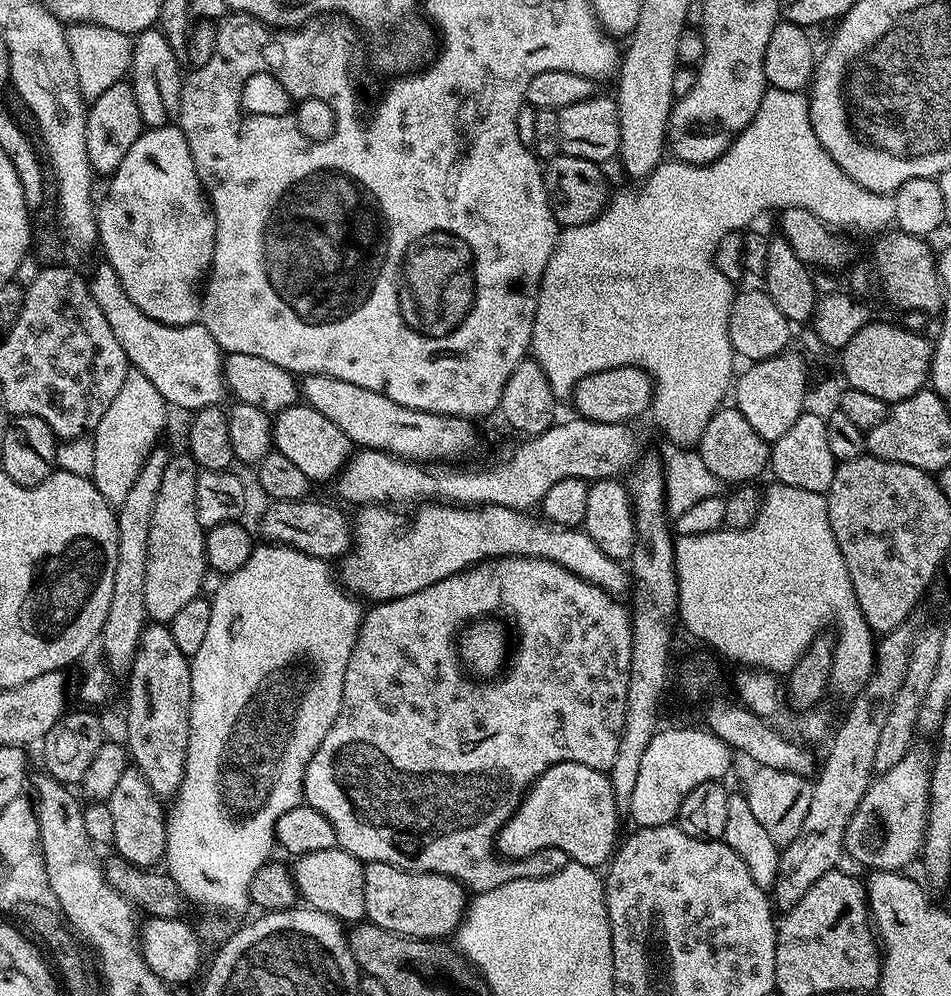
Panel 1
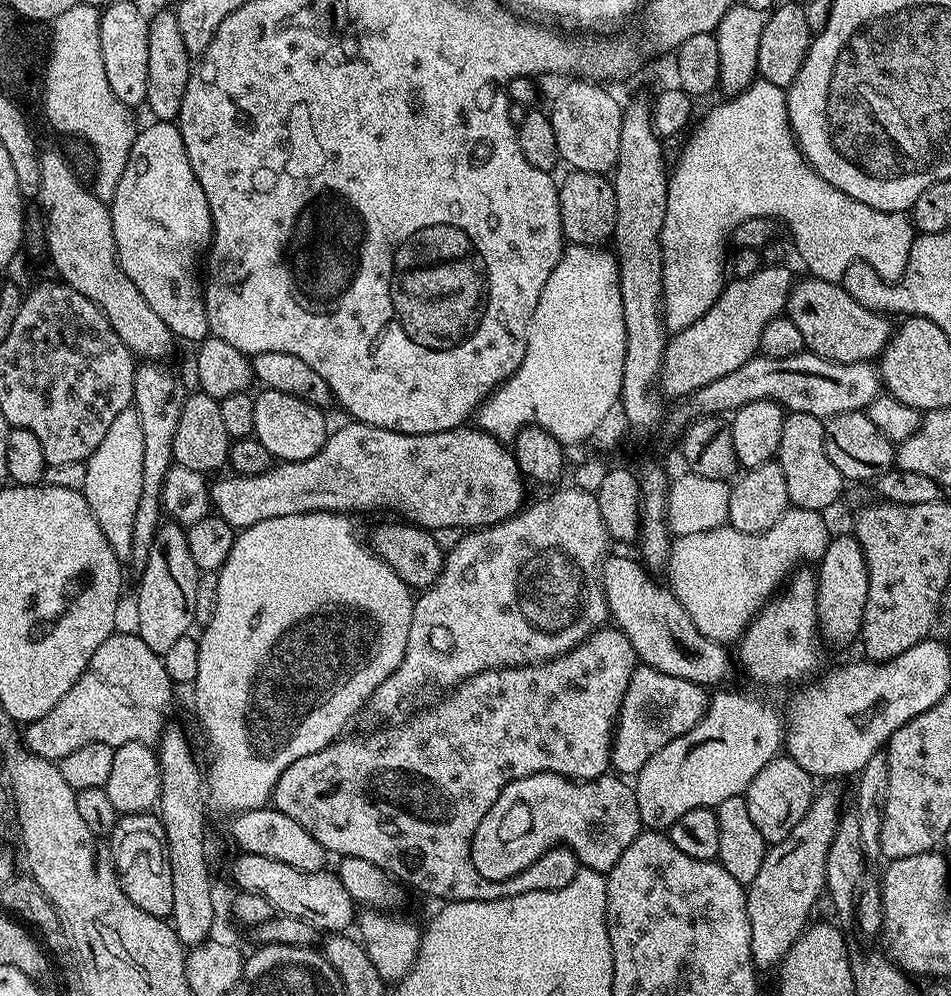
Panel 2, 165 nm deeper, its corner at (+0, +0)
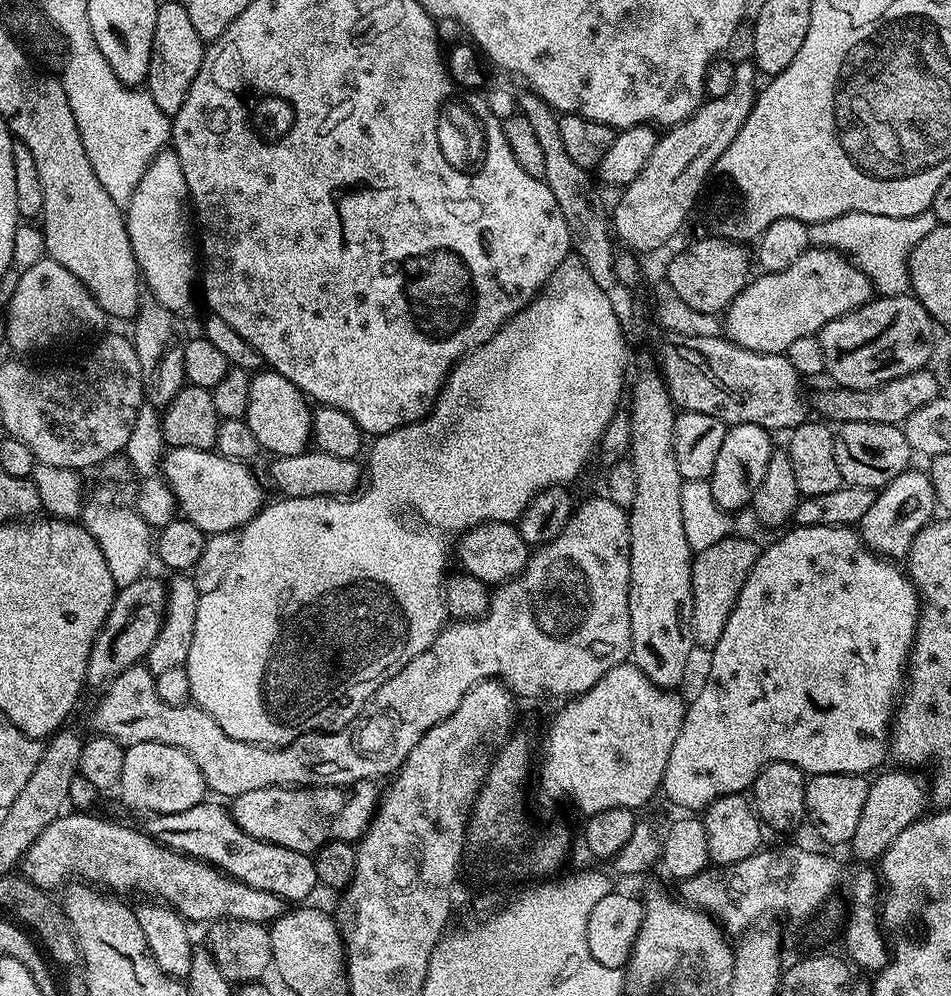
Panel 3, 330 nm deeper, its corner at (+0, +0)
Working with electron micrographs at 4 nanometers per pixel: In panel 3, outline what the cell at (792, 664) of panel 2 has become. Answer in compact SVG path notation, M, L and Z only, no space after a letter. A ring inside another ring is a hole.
M792 526L780 535L784 534L785 536L778 537L777 540L765 550L765 552L763 549L763 551L757 555L754 566L750 570L750 574L746 578L746 582L738 594L734 610L730 614L730 618L726 618L726 627L722 630L722 638L718 638L718 642L710 650L712 661L708 664L708 681L701 686L700 693L698 693L693 700L690 700L690 703L687 705L684 714L684 725L678 734L678 739L674 742L674 750L670 750L670 758L666 762L666 770L664 771L662 796L665 796L670 803L677 804L678 807L684 808L680 810L687 810L689 813L696 814L707 808L708 805L713 804L719 796L734 794L735 792L741 794L747 793L758 778L760 771L762 771L768 764L773 764L774 762L790 762L794 766L801 768L806 774L811 774L813 776L817 776L818 774L850 774L851 776L863 776L865 774L875 773L877 769L881 767L879 764L883 762L884 756L886 760L886 757L889 755L892 718L896 711L898 697L902 692L902 685L906 680L908 656L912 653L912 643L916 637L916 623L920 617L920 597L916 595L916 588L912 585L911 580L908 579L907 571L905 571L901 565L900 568L896 565L899 563L893 562L891 559L883 556L877 556L871 548L864 545L864 540L860 537L860 533L855 527L849 526L846 528L839 528L838 526L802 526L801 528L798 528Z

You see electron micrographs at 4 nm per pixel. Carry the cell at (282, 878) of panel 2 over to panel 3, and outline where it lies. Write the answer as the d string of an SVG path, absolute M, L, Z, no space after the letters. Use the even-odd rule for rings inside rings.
M72 810L50 822L24 855L23 875L45 890L63 889L73 882L87 882L116 894L149 892L152 895L149 897L173 908L188 922L241 920L271 925L286 910L286 902L278 898L278 894L254 890L254 886L246 886L241 880L224 875L205 860L183 856L181 852L160 844L147 831L140 829L139 832L128 824L115 824L112 820L92 815L96 814Z

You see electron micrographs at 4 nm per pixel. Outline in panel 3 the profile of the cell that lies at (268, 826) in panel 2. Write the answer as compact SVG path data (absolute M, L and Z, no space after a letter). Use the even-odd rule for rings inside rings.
M205 802L190 806L190 810L178 810L178 814L155 814L147 817L146 831L160 844L165 844L183 856L192 856L196 860L205 860L213 864L226 876L241 880L254 890L266 890L278 894L285 902L304 902L320 879L316 873L316 861L309 853L298 850L286 850L284 846L274 846L258 838L250 838L234 822L231 811L220 804Z

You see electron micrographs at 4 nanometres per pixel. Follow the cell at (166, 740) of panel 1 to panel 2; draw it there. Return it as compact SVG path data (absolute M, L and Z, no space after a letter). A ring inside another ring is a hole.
M175 722L169 723L160 736L156 757L160 767L160 803L158 815L166 830L168 843L168 861L170 862L170 878L174 886L174 910L170 917L172 929L178 934L185 949L191 950L204 943L213 935L212 923L216 920L216 900L212 897L212 876L208 873L208 856L204 851L208 848L208 824L204 821L204 804L206 808L206 776L202 764L196 761L192 753L192 744L188 736Z

